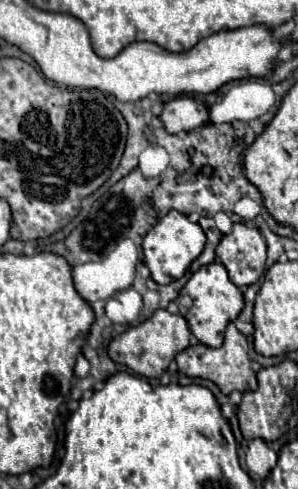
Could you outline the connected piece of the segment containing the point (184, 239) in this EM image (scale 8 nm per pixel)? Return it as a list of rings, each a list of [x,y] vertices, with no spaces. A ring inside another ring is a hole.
[[[171,210],[143,238],[145,264],[151,270],[151,278],[157,284],[169,284],[173,280],[179,280],[187,272],[187,268],[191,266],[191,262],[203,252],[205,242],[207,242],[207,238],[205,238],[205,232],[201,230],[199,224],[191,222],[185,214]]]

